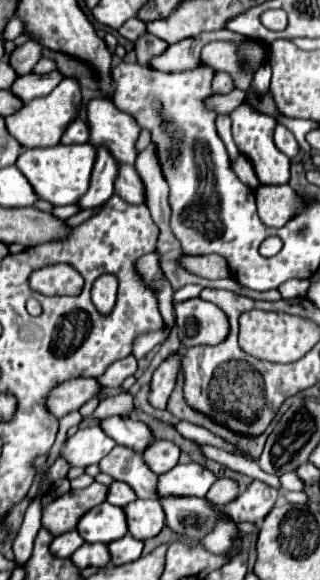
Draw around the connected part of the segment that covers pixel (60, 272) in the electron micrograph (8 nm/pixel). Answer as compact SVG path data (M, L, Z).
M49 264L43 268L37 268L29 276L29 286L35 292L43 292L45 296L55 294L77 294L81 292L81 276L71 270L71 264Z

